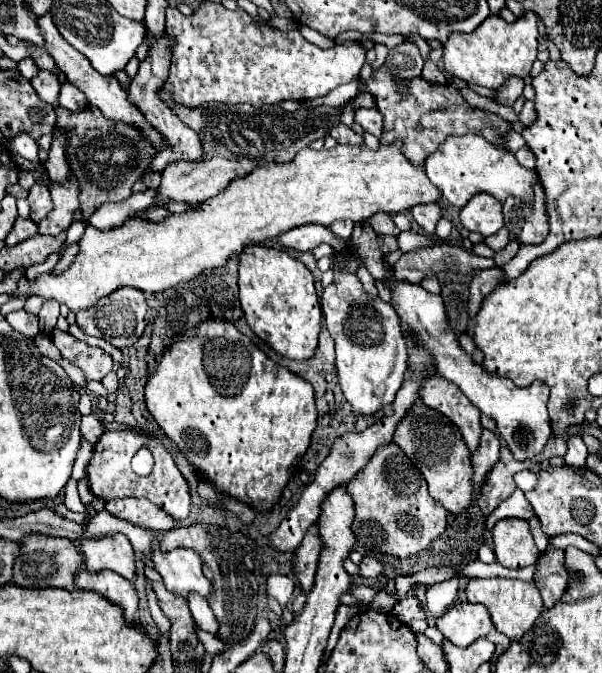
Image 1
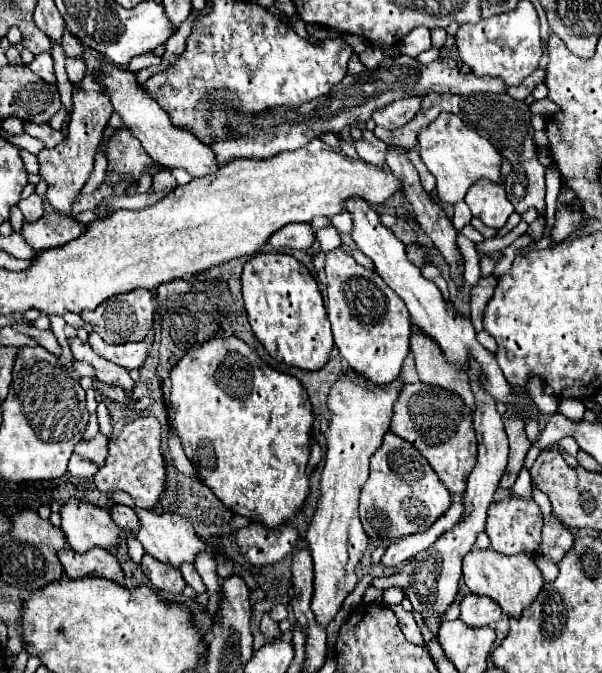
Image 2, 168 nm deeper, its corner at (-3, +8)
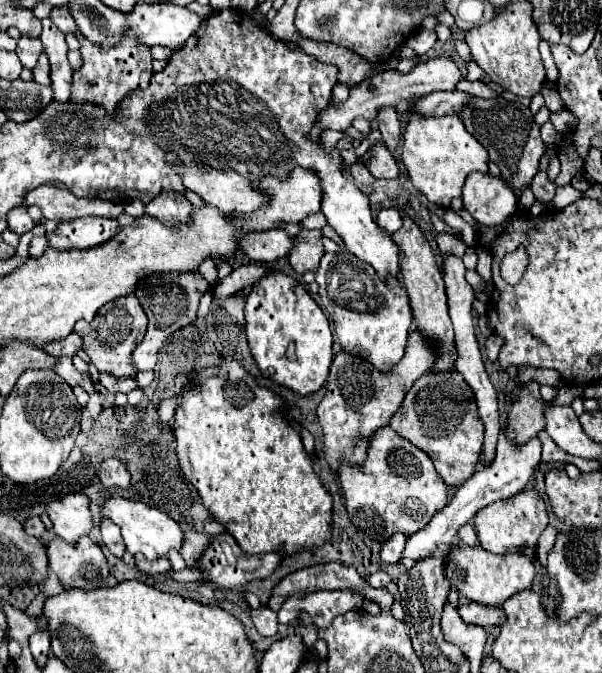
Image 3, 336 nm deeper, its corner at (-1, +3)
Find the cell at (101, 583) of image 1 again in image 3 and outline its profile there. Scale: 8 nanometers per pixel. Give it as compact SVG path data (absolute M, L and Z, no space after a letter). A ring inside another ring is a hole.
M88 536L80 538L76 544L68 544L62 538L54 538L46 544L50 568L56 572L60 582L66 588L82 588L82 590L94 590L102 586L102 580L108 576L108 562L102 554L102 548L92 542Z

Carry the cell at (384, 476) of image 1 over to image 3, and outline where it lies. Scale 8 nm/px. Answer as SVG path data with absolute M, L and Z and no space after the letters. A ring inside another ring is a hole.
M390 426L374 432L360 466L340 462L338 480L352 524L380 544L390 540L396 532L414 534L422 530L432 516L448 504L448 486L434 470L432 460Z

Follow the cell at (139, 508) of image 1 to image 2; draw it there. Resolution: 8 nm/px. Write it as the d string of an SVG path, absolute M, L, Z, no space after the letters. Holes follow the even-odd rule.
M112 505L112 513L110 517L114 517L114 523L118 527L130 527L130 529L138 529L138 515L134 513L132 507L126 507L126 505Z

